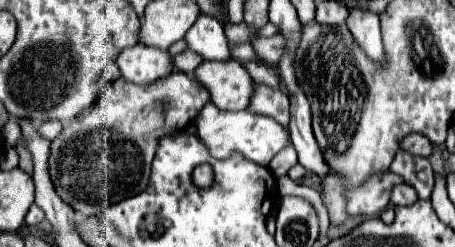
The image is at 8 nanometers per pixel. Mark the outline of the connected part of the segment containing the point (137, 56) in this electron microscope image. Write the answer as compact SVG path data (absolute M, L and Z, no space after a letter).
M145 44L125 48L117 58L119 70L127 82L151 84L165 78L175 68L173 56L167 50L159 50Z

